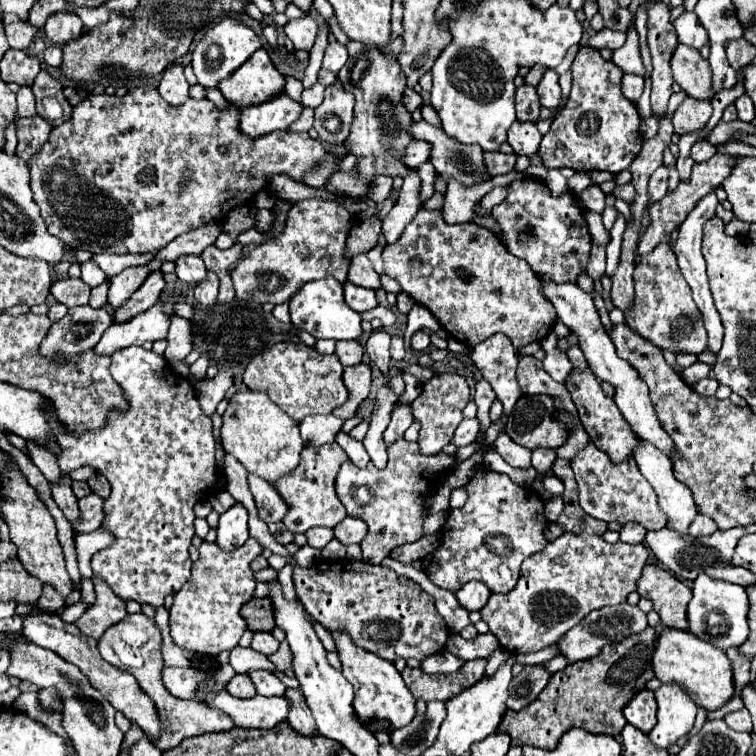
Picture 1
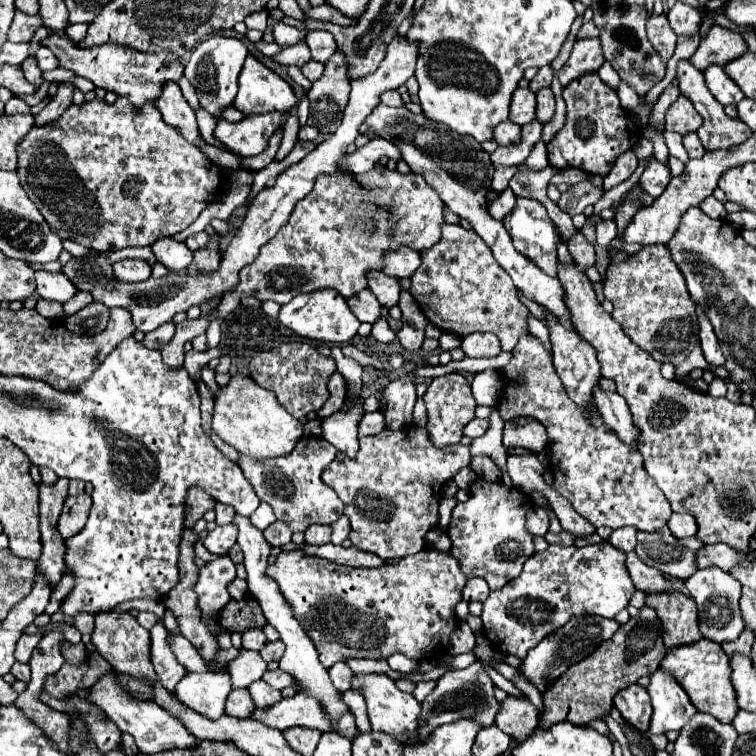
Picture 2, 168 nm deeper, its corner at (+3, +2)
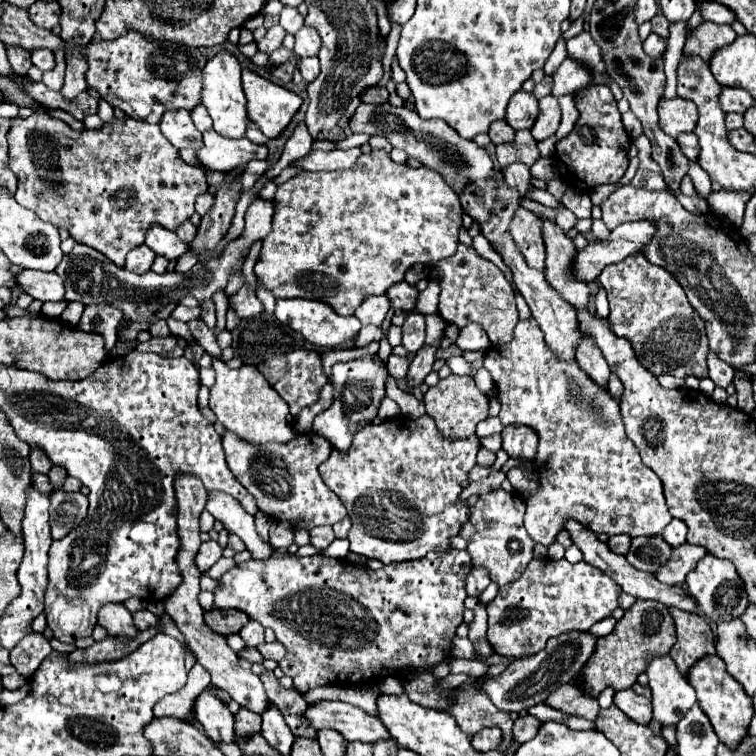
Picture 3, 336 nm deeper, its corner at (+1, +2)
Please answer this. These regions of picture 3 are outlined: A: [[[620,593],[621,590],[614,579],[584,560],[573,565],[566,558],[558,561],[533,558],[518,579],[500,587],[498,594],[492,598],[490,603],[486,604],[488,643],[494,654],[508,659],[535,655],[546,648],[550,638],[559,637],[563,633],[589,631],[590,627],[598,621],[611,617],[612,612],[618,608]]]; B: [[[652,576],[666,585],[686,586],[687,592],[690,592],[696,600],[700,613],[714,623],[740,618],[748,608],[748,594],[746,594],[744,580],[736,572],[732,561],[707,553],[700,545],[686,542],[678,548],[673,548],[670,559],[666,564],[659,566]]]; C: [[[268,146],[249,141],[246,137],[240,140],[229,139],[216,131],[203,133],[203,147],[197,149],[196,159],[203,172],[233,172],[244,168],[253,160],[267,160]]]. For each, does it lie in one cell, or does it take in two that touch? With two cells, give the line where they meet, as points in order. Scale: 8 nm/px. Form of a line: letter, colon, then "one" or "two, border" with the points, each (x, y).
A: one
B: two, border (707, 553), (684, 577), (684, 584)
C: one

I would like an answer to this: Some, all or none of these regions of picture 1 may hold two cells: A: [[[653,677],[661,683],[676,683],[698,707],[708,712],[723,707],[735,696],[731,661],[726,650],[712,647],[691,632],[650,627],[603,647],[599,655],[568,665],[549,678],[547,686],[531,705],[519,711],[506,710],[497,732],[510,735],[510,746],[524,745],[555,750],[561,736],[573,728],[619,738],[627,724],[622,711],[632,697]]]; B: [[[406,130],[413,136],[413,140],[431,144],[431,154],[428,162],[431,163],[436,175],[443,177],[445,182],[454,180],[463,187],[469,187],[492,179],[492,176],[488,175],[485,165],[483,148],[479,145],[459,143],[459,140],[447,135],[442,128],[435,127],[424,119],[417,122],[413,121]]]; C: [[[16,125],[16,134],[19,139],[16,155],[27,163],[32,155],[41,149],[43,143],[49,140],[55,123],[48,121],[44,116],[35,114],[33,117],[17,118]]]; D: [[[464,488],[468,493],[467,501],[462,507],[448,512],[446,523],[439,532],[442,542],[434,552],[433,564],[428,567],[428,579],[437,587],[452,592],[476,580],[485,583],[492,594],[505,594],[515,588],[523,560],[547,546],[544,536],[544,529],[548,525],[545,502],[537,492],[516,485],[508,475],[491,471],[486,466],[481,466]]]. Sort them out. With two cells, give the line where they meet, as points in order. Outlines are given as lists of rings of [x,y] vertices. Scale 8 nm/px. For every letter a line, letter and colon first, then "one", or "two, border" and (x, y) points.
A: two, border (659, 628), (651, 660), (655, 676)
B: one
C: one
D: one

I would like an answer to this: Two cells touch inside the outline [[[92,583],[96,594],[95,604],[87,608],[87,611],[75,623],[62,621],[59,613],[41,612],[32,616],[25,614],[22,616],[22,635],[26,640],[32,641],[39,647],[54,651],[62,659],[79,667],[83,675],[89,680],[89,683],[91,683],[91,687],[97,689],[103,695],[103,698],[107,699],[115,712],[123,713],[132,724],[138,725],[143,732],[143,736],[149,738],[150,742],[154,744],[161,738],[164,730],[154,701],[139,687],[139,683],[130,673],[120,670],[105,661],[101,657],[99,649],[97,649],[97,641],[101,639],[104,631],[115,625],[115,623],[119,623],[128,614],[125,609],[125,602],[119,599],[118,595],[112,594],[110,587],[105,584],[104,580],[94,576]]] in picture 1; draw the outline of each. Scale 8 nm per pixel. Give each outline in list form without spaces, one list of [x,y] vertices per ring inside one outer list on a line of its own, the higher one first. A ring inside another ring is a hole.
[[[94,576],[92,583],[96,594],[95,604],[86,609],[87,611],[75,621],[75,625],[84,635],[88,635],[88,638],[99,641],[104,631],[119,623],[128,612],[125,609],[125,602],[119,599],[118,595],[112,594],[104,580]]]
[[[41,612],[32,616],[25,614],[22,618],[22,635],[26,640],[32,641],[39,647],[54,651],[62,659],[79,667],[91,683],[91,687],[97,689],[103,698],[107,699],[115,712],[123,713],[132,724],[138,725],[143,736],[149,738],[152,744],[161,738],[164,726],[159,719],[154,701],[139,687],[139,683],[130,673],[118,669],[101,657],[100,651],[97,649],[97,641],[94,638],[88,638],[88,635],[84,635],[75,623],[62,621],[59,613]]]

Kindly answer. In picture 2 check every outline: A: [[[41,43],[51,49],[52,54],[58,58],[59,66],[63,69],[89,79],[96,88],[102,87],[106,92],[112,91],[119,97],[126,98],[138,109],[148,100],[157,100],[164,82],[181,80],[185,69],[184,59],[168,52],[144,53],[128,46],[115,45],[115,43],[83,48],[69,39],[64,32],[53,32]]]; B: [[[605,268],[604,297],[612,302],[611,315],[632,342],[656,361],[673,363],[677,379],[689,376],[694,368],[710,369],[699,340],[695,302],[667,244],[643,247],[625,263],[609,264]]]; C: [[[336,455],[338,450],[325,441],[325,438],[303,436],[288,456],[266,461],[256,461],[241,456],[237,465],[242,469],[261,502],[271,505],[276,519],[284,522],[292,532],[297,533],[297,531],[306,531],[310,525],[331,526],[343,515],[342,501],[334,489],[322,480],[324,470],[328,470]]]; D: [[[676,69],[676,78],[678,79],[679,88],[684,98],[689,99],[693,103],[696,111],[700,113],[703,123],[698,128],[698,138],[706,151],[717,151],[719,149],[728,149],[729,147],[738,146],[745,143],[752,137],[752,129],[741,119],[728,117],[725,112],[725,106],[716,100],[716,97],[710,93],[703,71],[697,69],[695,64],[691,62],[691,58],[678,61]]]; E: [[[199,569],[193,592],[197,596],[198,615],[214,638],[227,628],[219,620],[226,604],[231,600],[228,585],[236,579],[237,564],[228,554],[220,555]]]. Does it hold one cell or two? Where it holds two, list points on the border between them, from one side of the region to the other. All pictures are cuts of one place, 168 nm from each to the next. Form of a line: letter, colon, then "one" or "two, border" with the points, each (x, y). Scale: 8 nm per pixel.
A: one
B: one
C: one
D: one
E: one

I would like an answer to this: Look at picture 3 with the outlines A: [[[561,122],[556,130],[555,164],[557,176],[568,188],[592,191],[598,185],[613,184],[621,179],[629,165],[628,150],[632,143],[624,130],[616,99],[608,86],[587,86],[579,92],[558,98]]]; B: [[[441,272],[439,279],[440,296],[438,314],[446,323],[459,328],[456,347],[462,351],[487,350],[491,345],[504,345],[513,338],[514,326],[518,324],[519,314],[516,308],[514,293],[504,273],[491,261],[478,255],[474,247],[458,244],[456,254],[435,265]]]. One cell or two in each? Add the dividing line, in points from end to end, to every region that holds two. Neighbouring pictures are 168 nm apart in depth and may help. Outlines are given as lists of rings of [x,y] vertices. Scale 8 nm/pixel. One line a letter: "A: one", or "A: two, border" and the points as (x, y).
A: two, border (578, 93), (576, 96), (576, 106), (579, 116), (571, 130), (557, 142)
B: two, border (459, 328), (470, 322), (475, 322), (486, 334), (491, 344)

